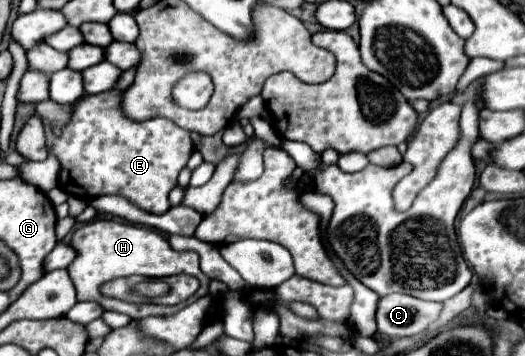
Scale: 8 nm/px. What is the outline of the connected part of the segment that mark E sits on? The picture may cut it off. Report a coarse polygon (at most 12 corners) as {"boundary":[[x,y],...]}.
{"boundary":[[121,92],[85,96],[47,146],[73,196],[151,214],[193,154],[169,118],[133,122]]}

